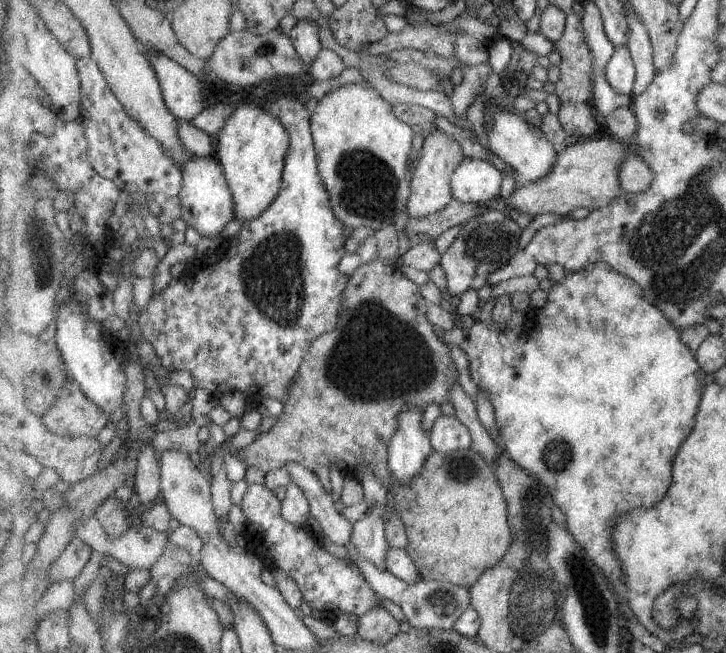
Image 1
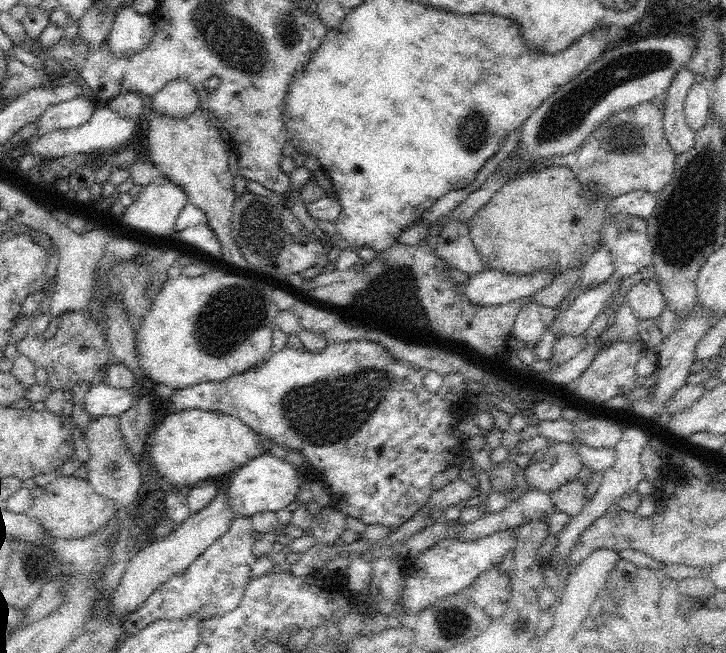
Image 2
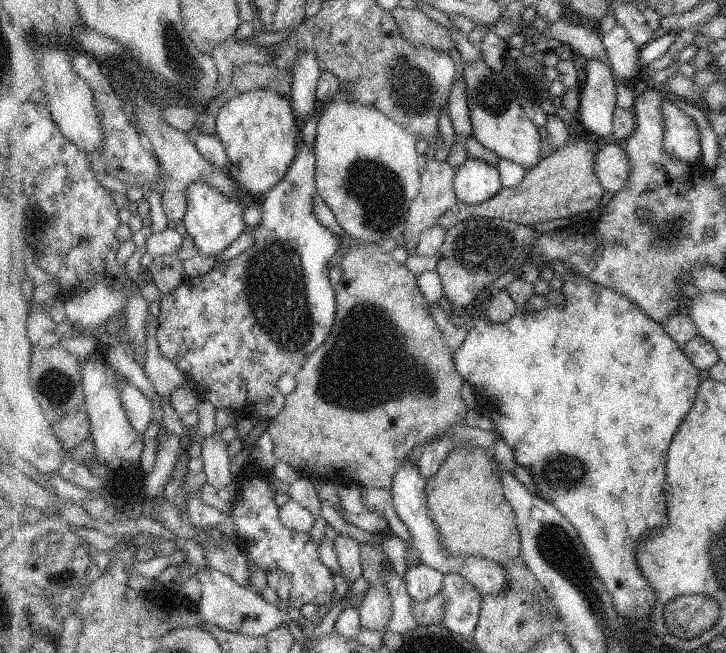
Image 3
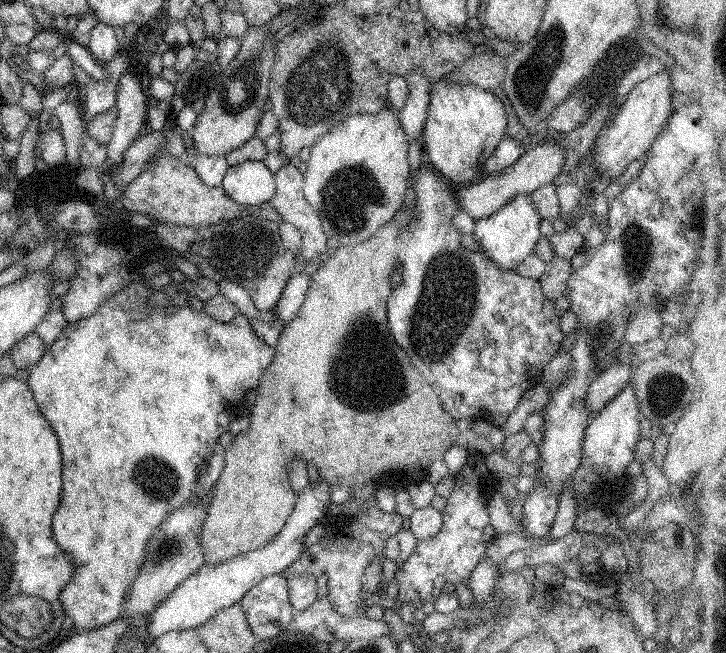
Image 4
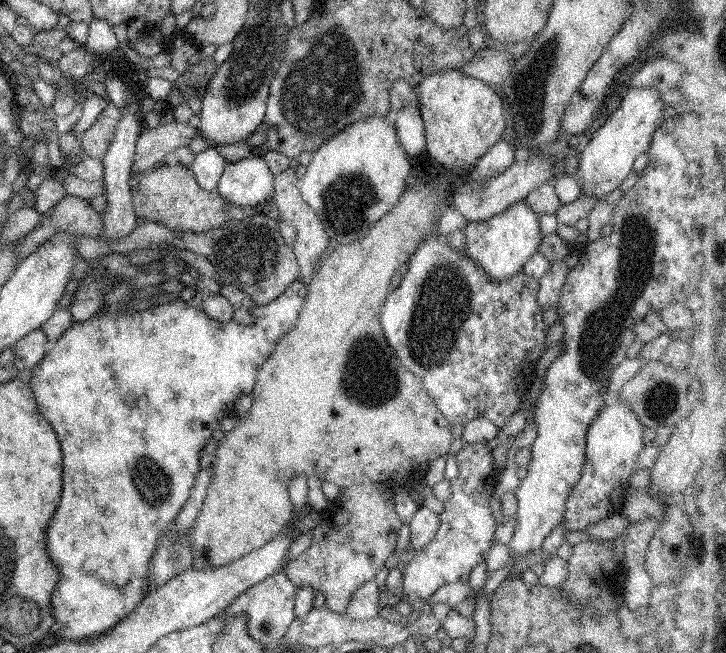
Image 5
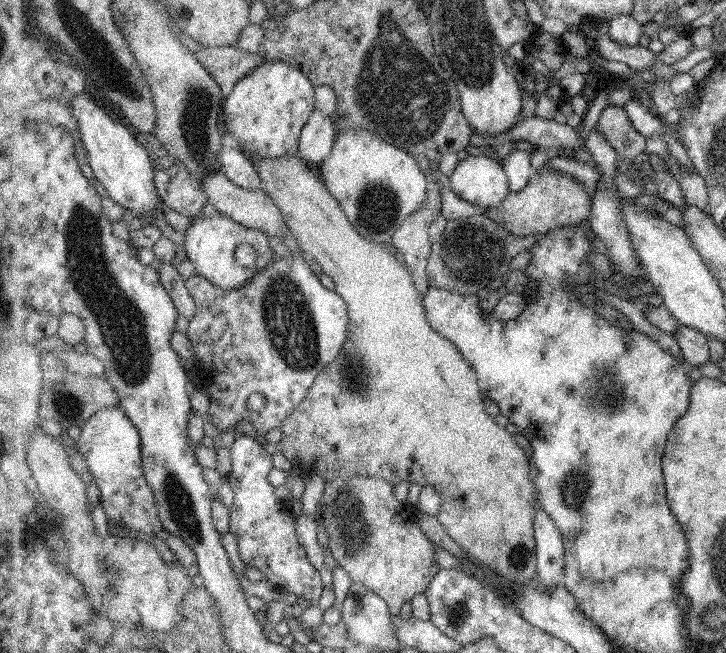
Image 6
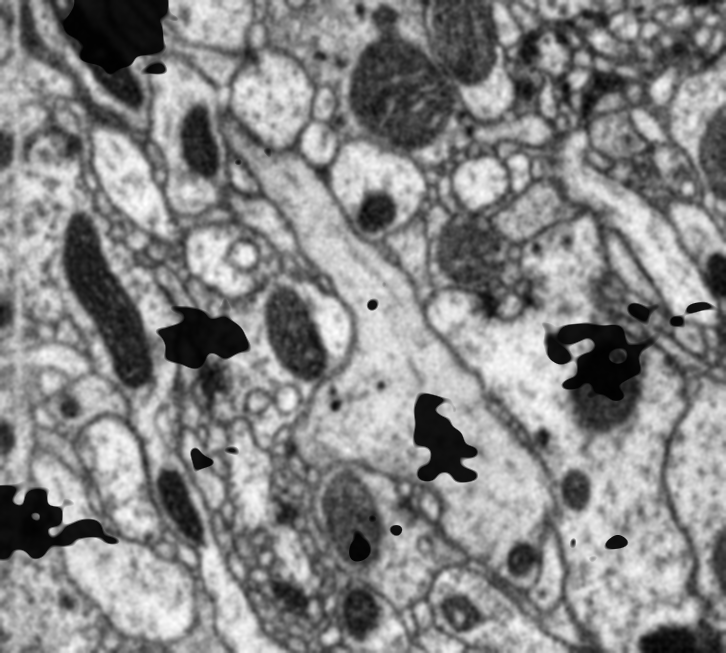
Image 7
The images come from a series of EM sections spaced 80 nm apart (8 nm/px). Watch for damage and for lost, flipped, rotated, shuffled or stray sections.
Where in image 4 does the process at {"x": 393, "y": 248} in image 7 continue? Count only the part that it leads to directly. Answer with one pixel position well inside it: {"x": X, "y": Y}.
{"x": 287, "y": 202}

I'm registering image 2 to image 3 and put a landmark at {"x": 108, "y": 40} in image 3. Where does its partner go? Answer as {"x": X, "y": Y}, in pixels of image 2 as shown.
{"x": 106, "y": 603}

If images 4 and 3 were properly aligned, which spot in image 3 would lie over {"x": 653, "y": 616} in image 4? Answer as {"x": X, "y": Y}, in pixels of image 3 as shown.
{"x": 72, "y": 616}

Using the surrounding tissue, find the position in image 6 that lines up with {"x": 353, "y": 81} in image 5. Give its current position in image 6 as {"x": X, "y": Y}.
{"x": 372, "y": 81}

